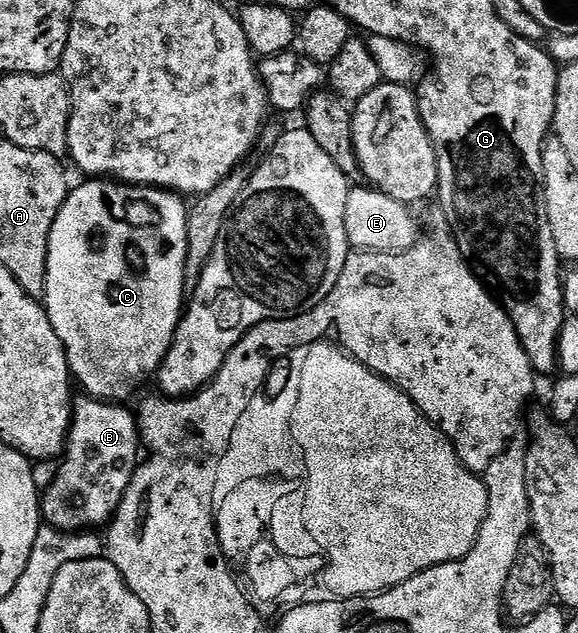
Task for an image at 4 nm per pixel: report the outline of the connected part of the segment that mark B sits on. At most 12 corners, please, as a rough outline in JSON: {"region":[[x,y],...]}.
{"region":[[79,396],[57,480],[55,530],[106,527],[141,461],[136,415]]}

